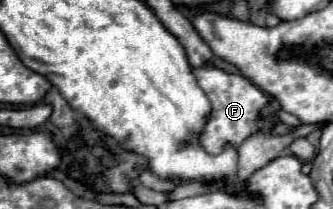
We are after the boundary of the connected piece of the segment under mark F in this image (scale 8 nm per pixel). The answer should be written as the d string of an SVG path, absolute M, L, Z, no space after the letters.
M216 67L194 69L198 85L208 93L212 103L212 115L200 135L200 143L208 153L220 153L226 143L240 145L252 131L256 131L256 115L268 105L268 97L240 75L230 75Z

